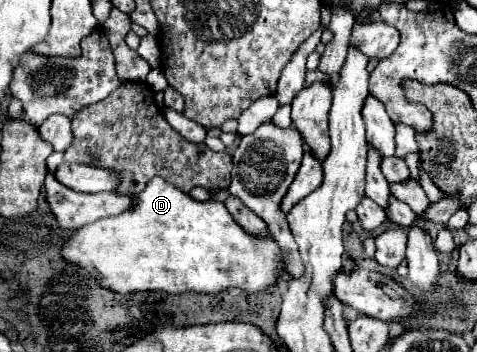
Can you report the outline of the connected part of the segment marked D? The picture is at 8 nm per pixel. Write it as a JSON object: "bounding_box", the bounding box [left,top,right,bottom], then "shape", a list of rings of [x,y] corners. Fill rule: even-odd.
{"bounding_box":[62,177,284,293],"shape":[[[152,177],[148,183],[146,183],[146,189],[138,195],[136,203],[126,211],[126,213],[120,213],[118,217],[104,217],[102,221],[94,221],[90,225],[84,225],[80,229],[76,229],[72,233],[72,237],[64,243],[62,247],[62,257],[84,269],[88,275],[92,275],[100,287],[104,289],[110,289],[110,291],[116,291],[116,293],[134,293],[134,291],[164,291],[164,293],[184,293],[184,291],[196,291],[196,293],[220,293],[228,287],[238,287],[242,291],[248,291],[248,293],[256,293],[256,291],[264,291],[266,287],[270,285],[276,285],[276,279],[278,279],[278,271],[284,267],[284,259],[282,259],[282,249],[278,247],[278,243],[274,241],[274,237],[268,233],[264,237],[254,237],[254,235],[248,235],[244,229],[238,227],[238,223],[230,217],[228,209],[224,207],[224,203],[220,201],[214,201],[214,199],[208,199],[206,203],[198,203],[194,201],[190,195],[182,193],[178,187],[174,187],[172,183],[164,181],[162,177]]]}

